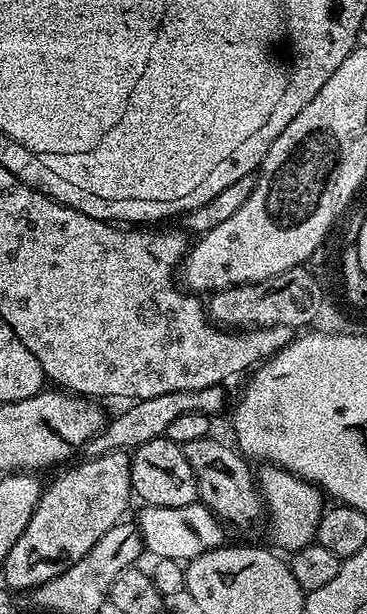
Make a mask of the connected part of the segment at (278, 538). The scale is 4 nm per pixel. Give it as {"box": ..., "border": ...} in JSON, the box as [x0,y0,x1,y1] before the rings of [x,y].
{"box":[258,463,326,551],"border":[[[271,463],[265,464],[261,469],[264,470],[258,473],[258,488],[263,508],[266,510],[266,521],[268,517],[268,525],[272,528],[273,543],[271,544],[281,545],[276,547],[285,549],[284,551],[301,549],[313,544],[320,515],[326,508],[325,494],[317,486],[300,480],[287,469],[279,469]]]}

